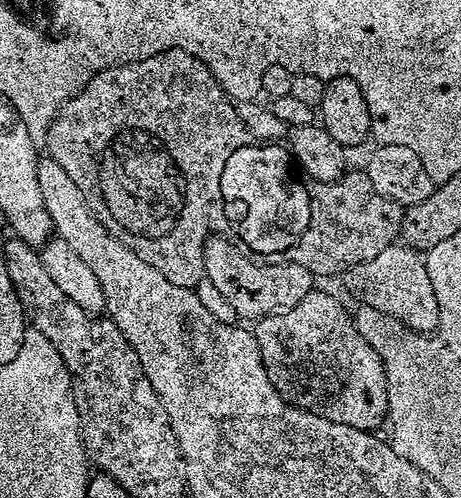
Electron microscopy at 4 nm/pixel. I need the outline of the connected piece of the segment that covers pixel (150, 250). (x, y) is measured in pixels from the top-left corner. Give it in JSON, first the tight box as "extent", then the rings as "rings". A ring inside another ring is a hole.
{"extent":[44,49,280,289],"rings":[[[169,49],[168,51],[160,51],[160,55],[152,55],[143,61],[127,61],[125,63],[106,63],[103,64],[102,69],[102,105],[70,105],[71,103],[64,103],[60,107],[55,107],[54,110],[47,113],[48,115],[48,135],[44,142],[45,156],[52,158],[56,163],[60,163],[60,167],[64,167],[64,171],[68,171],[68,176],[71,177],[72,183],[76,183],[76,187],[80,187],[80,191],[86,197],[86,202],[90,204],[90,210],[94,213],[95,217],[101,221],[102,226],[107,229],[112,236],[115,237],[120,243],[124,243],[124,247],[128,247],[136,255],[140,255],[140,259],[144,259],[144,263],[148,263],[152,267],[156,267],[156,271],[160,271],[164,275],[164,279],[168,279],[172,283],[176,283],[185,289],[194,289],[198,284],[203,284],[206,275],[206,260],[204,259],[204,247],[207,241],[211,240],[212,233],[210,229],[214,229],[221,223],[222,217],[228,224],[234,228],[233,236],[249,252],[255,255],[264,253],[272,253],[275,255],[280,254],[278,245],[270,245],[270,241],[266,241],[266,143],[258,143],[258,153],[254,153],[254,143],[249,144],[247,149],[230,149],[230,145],[226,145],[226,137],[222,137],[222,125],[210,125],[210,121],[206,121],[206,117],[202,117],[202,109],[198,109],[198,85],[214,85],[212,78],[212,71],[206,73],[207,69],[202,69],[202,61],[196,59],[196,55],[192,55],[183,49]]]}

